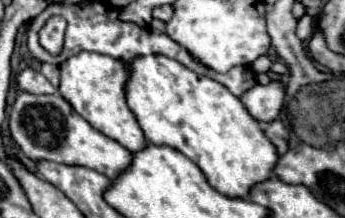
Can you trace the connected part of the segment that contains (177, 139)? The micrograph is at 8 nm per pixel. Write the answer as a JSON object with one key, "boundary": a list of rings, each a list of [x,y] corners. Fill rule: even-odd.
{"boundary":[[[165,55],[137,57],[131,63],[127,63],[127,67],[129,67],[129,81],[125,87],[127,105],[137,117],[139,127],[143,129],[149,143],[169,145],[187,155],[203,171],[209,185],[227,197],[247,199],[251,185],[269,179],[271,169],[279,159],[279,155],[275,153],[271,141],[267,141],[267,137],[263,135],[259,123],[247,113],[243,103],[233,93],[227,93],[227,89],[223,89],[223,85],[219,85],[209,77],[193,73],[179,61],[169,59]]]}

